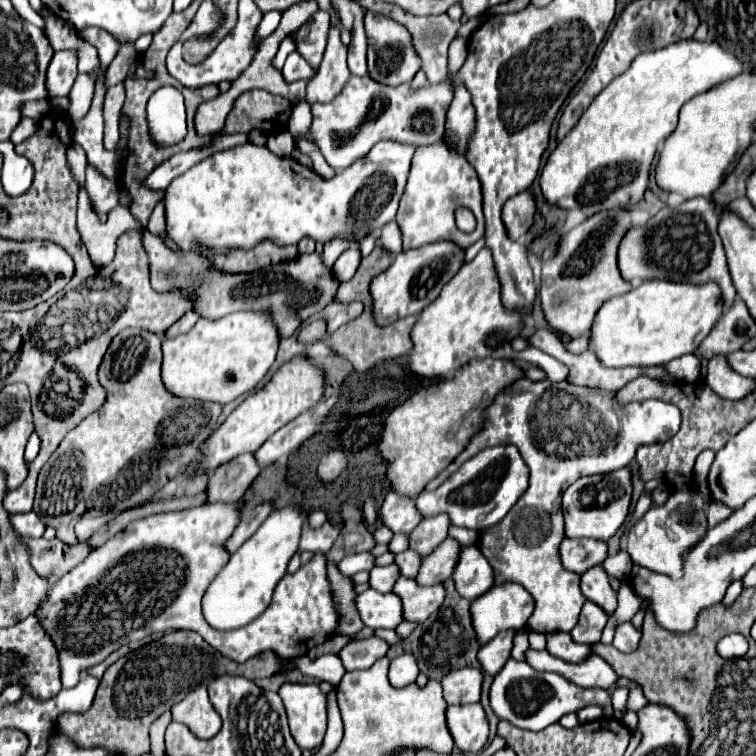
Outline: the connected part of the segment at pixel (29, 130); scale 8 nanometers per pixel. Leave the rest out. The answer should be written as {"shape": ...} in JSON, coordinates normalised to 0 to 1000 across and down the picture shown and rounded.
{"shape":[[[30,156],[30,159],[25,161],[25,167],[17,172],[17,177],[15,177],[15,188],[25,190],[25,188],[36,185],[38,180],[44,180],[44,175],[49,175],[49,161],[41,159],[41,156]]]}

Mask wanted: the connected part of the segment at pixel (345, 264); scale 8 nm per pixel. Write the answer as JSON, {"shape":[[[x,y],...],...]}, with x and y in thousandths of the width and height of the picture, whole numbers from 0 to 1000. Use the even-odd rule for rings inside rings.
{"shape":[[[472,328],[456,331],[446,341],[446,347],[440,349],[440,357],[438,360],[443,360],[443,370],[448,370],[448,376],[464,370],[467,362],[470,362],[470,357],[472,357],[472,352],[475,352],[475,347],[478,347],[478,336],[475,336]]]}

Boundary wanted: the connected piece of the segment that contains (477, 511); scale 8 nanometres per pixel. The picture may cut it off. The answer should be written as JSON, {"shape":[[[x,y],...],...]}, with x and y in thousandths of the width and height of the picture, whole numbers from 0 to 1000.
{"shape":[[[679,587],[671,590],[652,590],[636,595],[631,603],[618,608],[602,627],[597,627],[594,635],[589,635],[578,648],[565,651],[560,648],[549,669],[557,683],[575,683],[581,677],[589,677],[597,688],[597,693],[623,701],[647,698],[668,685],[668,680],[676,675],[676,669],[684,664],[684,659],[697,648],[700,622],[692,611],[687,595]]]}

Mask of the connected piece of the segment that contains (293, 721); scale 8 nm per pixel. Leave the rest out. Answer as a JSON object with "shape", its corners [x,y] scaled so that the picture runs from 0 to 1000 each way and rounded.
{"shape":[[[385,905],[369,910],[385,971],[398,992],[417,992],[430,974],[433,963],[433,923],[419,905]]]}

